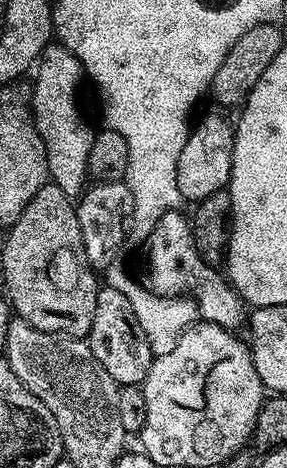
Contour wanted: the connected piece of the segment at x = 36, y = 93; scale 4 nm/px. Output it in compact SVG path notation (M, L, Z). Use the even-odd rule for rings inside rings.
M50 44L36 63L36 70L37 83L34 81L31 86L33 91L31 109L33 112L33 124L36 126L47 152L49 176L52 185L63 188L63 192L68 198L76 199L87 186L87 179L89 178L89 153L93 147L93 135L95 133L95 126L92 126L85 119L85 114L81 111L81 78L83 82L81 61L66 46Z

